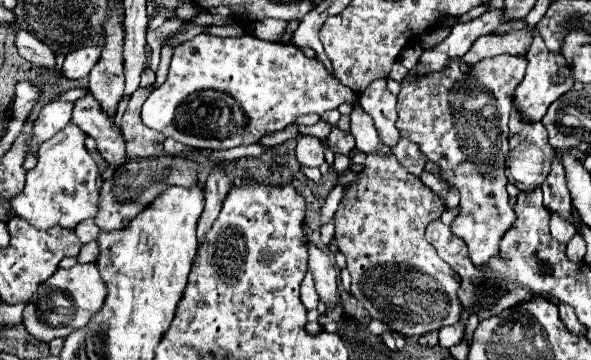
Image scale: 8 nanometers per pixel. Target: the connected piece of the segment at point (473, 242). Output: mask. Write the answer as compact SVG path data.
M501 54L495 58L481 60L475 64L475 78L471 76L471 66L463 64L463 60L451 60L443 72L435 76L423 76L423 80L403 80L401 92L397 96L397 130L403 138L417 142L427 160L437 162L441 166L441 176L449 180L461 194L461 212L451 224L453 232L463 238L469 246L469 258L475 266L485 264L489 258L499 256L499 240L507 228L515 222L515 212L509 206L509 194L505 190L505 156L507 156L507 122L511 112L513 90L523 80L527 68L525 56L509 56Z

